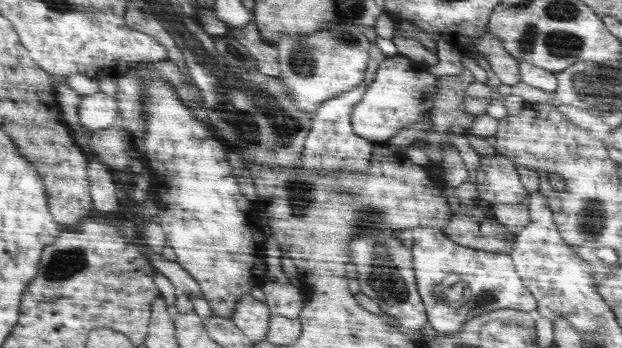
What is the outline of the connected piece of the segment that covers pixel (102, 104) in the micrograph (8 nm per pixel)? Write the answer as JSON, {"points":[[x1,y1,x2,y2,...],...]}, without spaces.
{"points":[[101,91,84,96,80,99,78,107,79,126,91,132,109,128,116,122,119,112,114,96,108,96]]}

